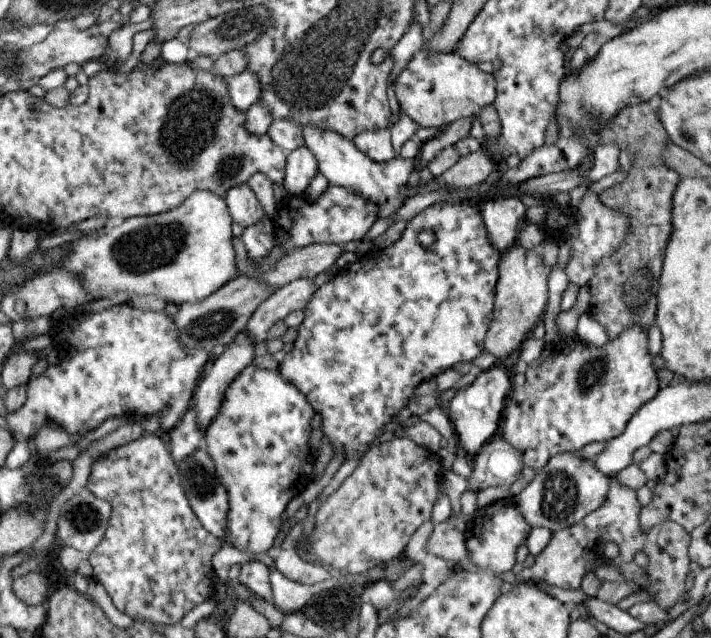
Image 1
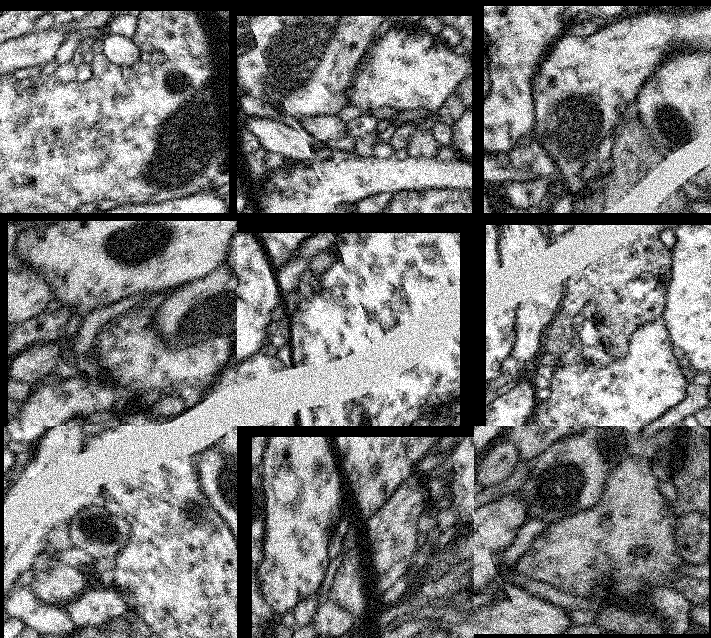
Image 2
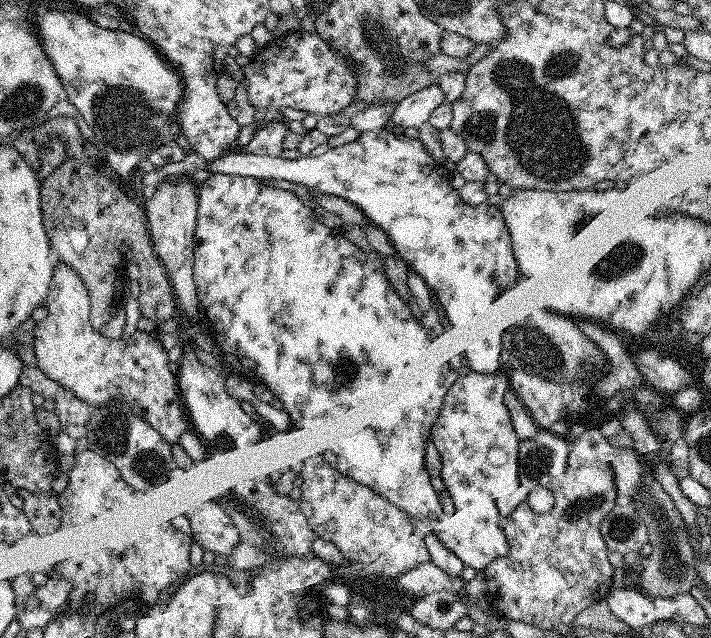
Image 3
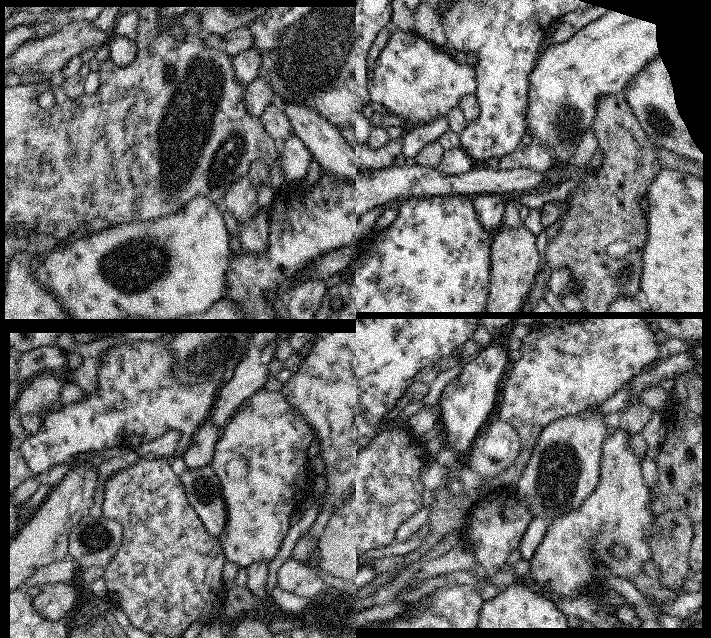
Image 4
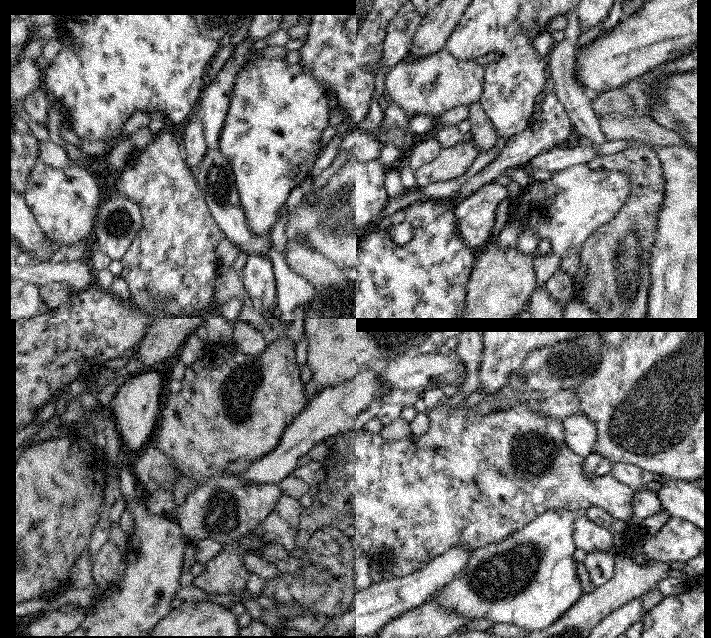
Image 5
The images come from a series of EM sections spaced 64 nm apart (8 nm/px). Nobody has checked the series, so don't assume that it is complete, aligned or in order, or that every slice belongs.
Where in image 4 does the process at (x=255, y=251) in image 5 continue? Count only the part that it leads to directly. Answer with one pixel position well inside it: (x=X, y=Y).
(x=201, y=488)

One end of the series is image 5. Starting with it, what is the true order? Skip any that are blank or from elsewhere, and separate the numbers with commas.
5, 1, 4, 2, 3

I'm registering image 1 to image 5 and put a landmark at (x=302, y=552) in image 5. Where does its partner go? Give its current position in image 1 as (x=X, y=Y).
(x=635, y=552)

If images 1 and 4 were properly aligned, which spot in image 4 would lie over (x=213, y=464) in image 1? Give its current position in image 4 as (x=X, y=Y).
(x=220, y=482)

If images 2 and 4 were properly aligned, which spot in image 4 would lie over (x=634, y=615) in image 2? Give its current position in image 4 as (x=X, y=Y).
(x=616, y=620)

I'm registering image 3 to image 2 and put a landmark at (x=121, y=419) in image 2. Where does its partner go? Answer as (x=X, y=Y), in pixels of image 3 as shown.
(x=603, y=434)

